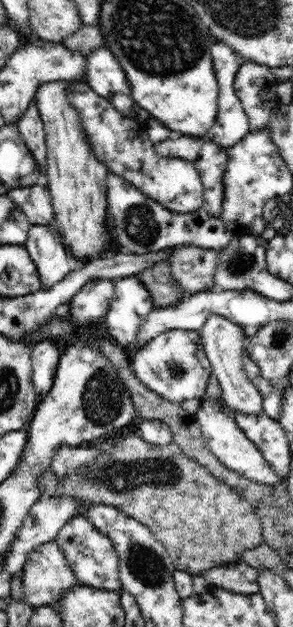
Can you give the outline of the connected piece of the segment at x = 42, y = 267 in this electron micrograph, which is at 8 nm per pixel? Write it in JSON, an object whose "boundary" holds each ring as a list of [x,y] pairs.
{"boundary":[[[32,225],[22,245],[36,265],[41,291],[51,289],[74,268],[62,237],[53,225]]]}

